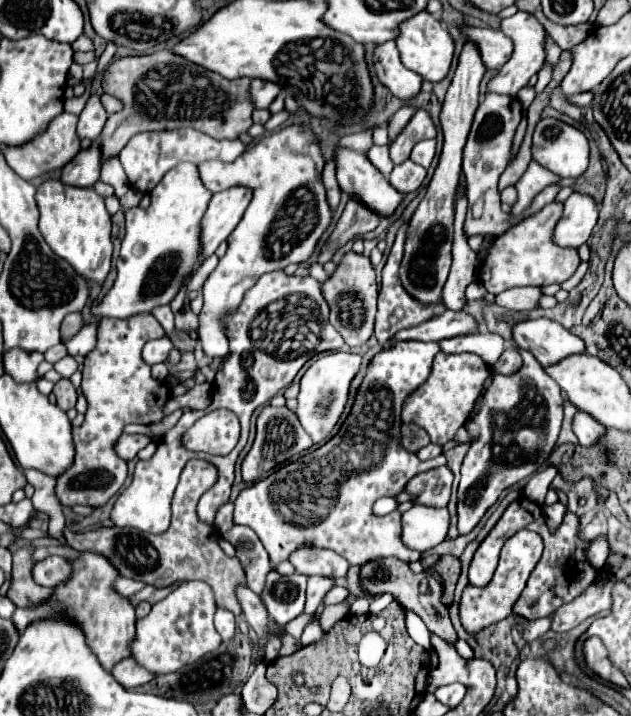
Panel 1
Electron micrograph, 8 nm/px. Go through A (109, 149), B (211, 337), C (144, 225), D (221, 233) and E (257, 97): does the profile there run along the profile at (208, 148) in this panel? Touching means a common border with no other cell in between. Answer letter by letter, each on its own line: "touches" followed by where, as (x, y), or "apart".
A: touches (175, 128)
B: touches (222, 161)
C: touches (171, 169)
D: apart
E: apart

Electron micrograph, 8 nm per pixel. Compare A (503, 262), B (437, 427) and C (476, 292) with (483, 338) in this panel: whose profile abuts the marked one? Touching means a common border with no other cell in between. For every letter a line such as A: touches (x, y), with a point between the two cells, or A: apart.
A: apart
B: touches (468, 351)
C: apart

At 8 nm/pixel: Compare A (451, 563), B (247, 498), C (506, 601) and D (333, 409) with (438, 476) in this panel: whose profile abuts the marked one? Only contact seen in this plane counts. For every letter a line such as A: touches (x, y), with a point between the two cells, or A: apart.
A: apart
B: touches (421, 472)
C: apart
D: apart

